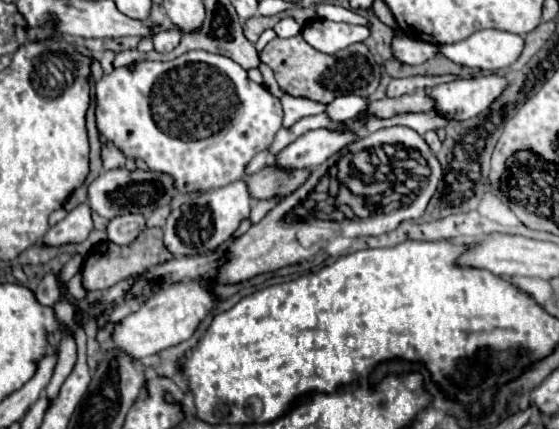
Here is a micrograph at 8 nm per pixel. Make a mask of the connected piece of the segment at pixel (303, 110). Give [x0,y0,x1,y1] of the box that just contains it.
[283,99,325,127]

